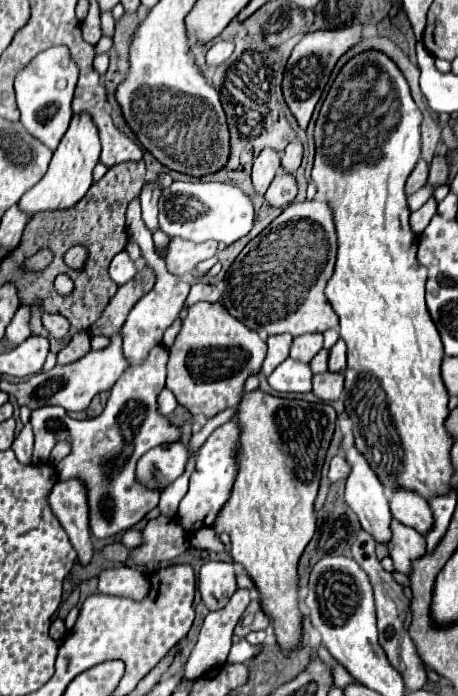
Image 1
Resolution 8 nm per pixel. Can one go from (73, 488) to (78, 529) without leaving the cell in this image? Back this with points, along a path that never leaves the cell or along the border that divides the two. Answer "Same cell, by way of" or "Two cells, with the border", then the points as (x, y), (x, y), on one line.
Same cell, by way of (83, 508)

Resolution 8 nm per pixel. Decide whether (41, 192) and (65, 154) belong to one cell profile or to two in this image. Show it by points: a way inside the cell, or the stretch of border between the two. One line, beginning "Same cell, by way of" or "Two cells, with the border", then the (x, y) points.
Same cell, by way of (57, 173)

